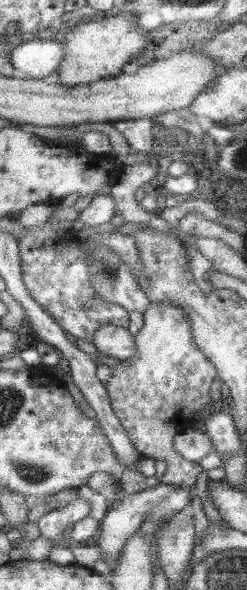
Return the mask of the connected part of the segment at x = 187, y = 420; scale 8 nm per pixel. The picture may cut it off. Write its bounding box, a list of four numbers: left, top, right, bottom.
[106,303,218,490]

